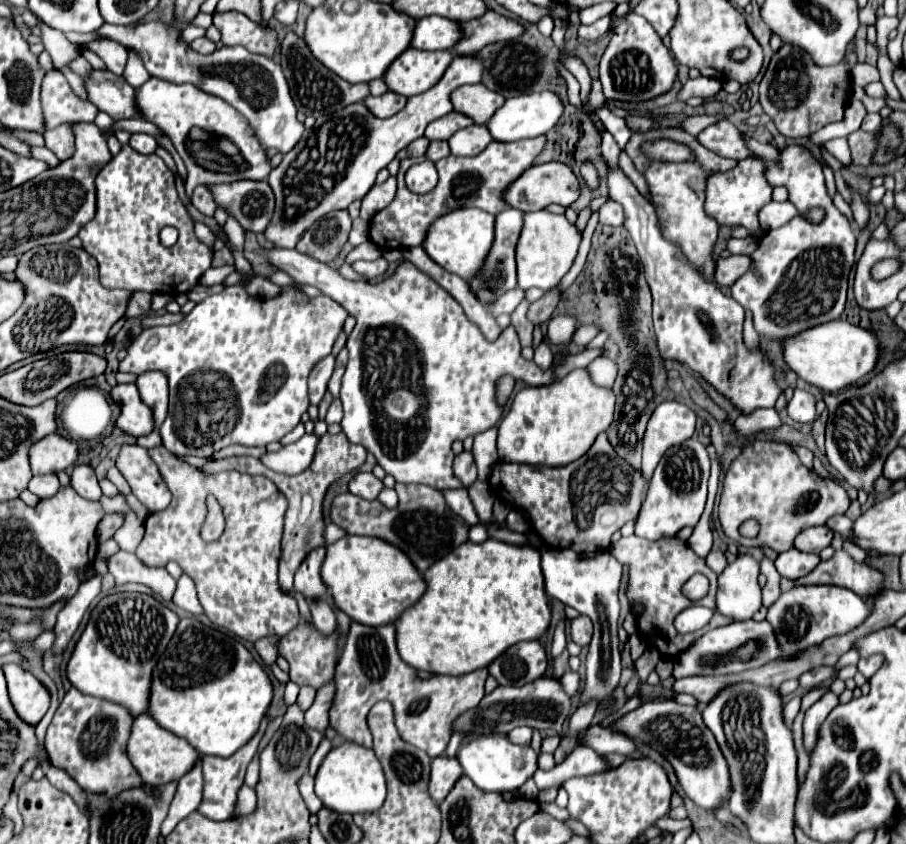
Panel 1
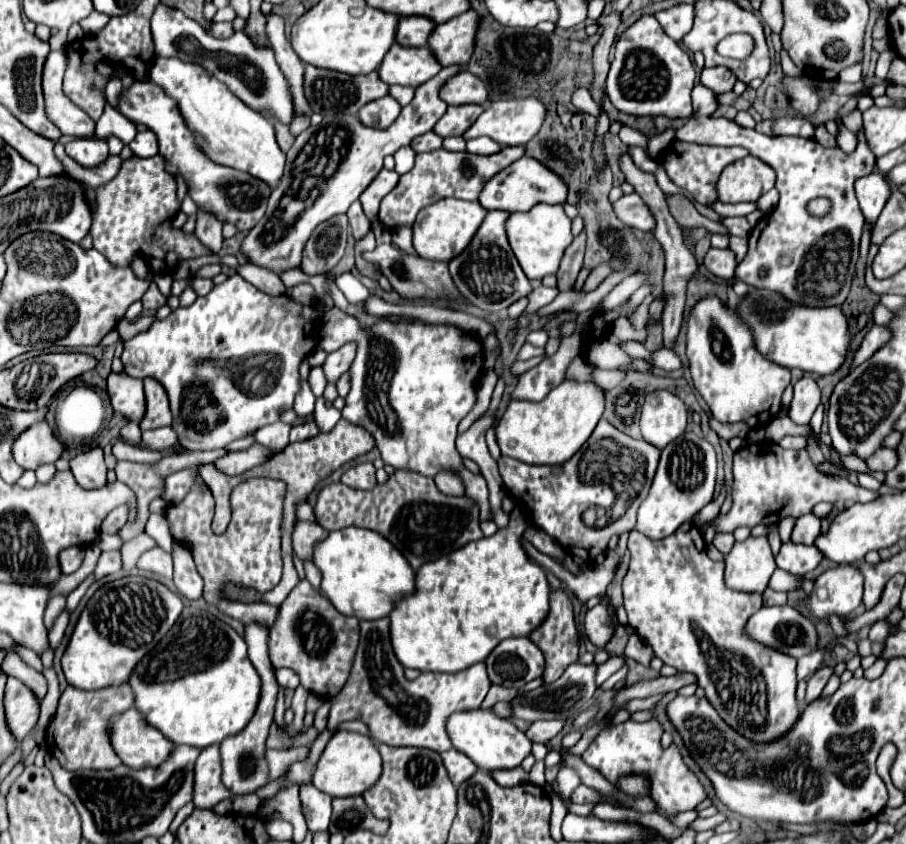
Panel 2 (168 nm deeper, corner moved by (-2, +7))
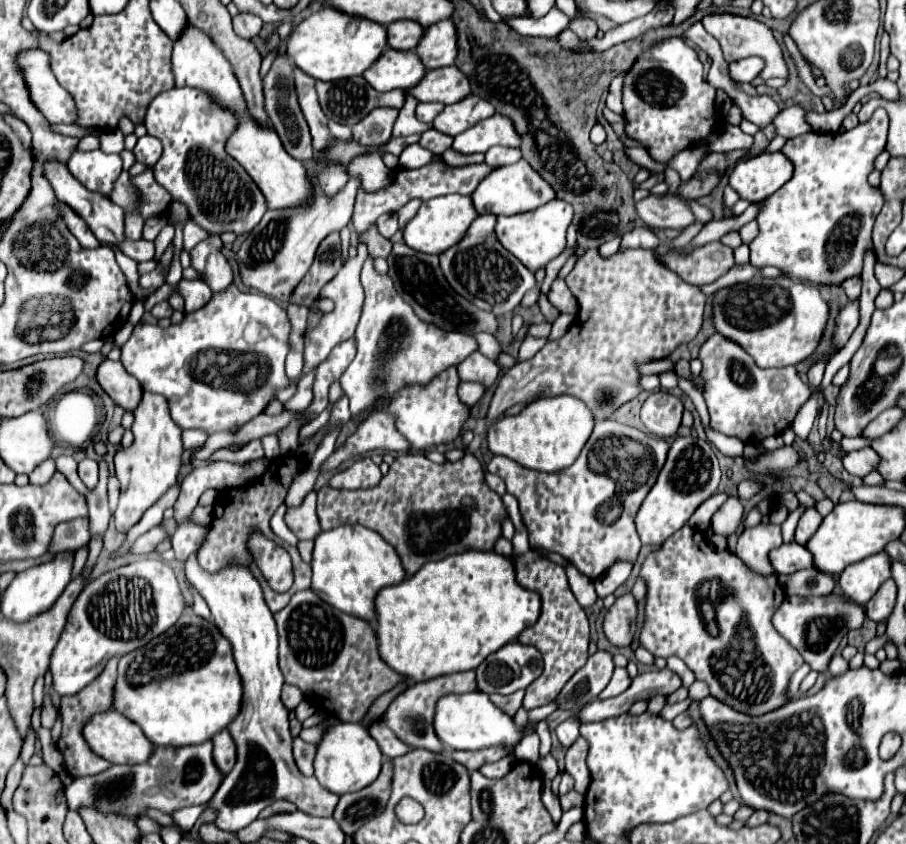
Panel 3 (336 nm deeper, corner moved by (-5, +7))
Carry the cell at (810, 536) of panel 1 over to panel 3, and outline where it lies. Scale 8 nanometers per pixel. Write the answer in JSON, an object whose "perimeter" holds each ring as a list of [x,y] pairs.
{"perimeter":[[[814,507],[806,509],[806,513],[804,513],[804,515],[800,517],[800,521],[798,521],[794,541],[800,543],[800,545],[806,545],[808,539],[810,539],[810,537],[816,533],[816,529],[820,527],[820,523],[822,523],[822,515],[820,515]]]}

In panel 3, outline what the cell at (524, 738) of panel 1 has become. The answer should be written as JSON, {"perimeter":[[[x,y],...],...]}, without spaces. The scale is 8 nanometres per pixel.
{"perimeter":[[[566,719],[564,723],[560,723],[556,727],[556,735],[560,739],[560,743],[568,749],[578,737],[580,737],[580,731],[578,731],[578,723],[574,719]]]}

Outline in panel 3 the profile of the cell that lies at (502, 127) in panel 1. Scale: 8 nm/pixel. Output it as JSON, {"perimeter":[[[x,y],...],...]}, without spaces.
{"perimeter":[[[498,113],[492,119],[484,119],[474,127],[470,127],[468,131],[456,135],[452,149],[462,155],[472,155],[472,153],[486,153],[494,145],[502,147],[520,145],[520,135],[516,135],[512,121]]]}

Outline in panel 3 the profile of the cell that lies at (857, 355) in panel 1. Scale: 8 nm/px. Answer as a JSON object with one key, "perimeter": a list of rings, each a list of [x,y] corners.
{"perimeter":[[[754,277],[748,283],[738,283],[714,293],[712,299],[712,323],[716,333],[738,343],[758,367],[788,367],[804,361],[820,343],[824,325],[828,321],[828,303],[822,299],[816,285],[796,283],[794,279],[766,279]]]}

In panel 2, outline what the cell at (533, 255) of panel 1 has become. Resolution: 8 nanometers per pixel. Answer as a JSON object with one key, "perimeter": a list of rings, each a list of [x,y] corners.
{"perimeter":[[[539,203],[537,207],[525,211],[525,213],[511,213],[507,221],[507,237],[511,243],[511,249],[527,275],[527,279],[543,279],[545,275],[555,275],[559,269],[559,263],[565,255],[565,249],[573,241],[571,233],[571,219],[565,215],[563,205],[547,205]]]}

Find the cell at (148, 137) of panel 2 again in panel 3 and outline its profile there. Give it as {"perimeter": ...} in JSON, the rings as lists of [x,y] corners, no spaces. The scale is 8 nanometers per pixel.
{"perimeter":[[[144,135],[138,139],[138,143],[134,147],[134,155],[136,155],[136,161],[140,161],[144,165],[154,165],[162,155],[162,143],[156,137]]]}

